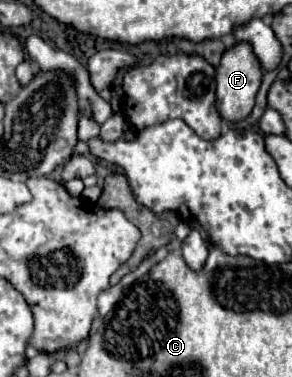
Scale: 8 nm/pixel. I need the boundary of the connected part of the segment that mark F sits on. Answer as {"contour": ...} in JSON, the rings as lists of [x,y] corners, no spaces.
{"contour":[[[237,43],[225,51],[221,65],[217,69],[217,77],[215,77],[217,79],[217,103],[215,105],[223,121],[235,123],[235,121],[243,121],[249,117],[255,105],[255,95],[261,87],[261,77],[263,77],[263,69],[255,53],[251,51],[249,43]]]}

